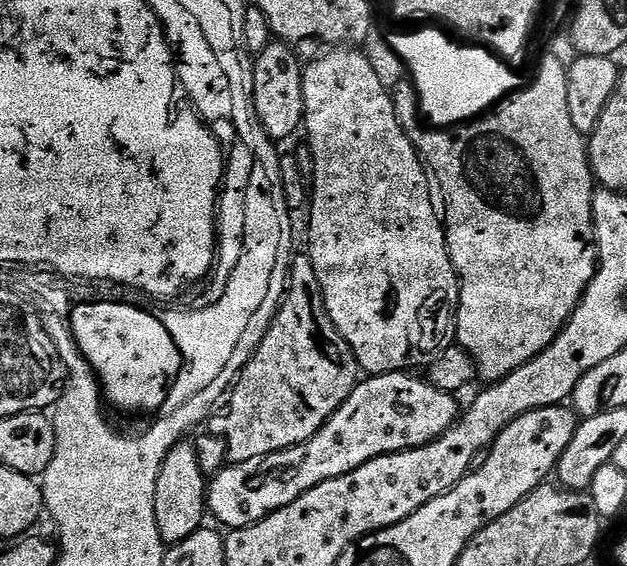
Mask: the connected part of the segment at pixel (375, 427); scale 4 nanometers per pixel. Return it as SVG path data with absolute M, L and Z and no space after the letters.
M409 371L400 373L379 373L358 380L351 395L327 419L327 423L309 441L272 453L259 459L251 459L247 463L226 464L223 471L212 477L207 485L207 509L218 521L218 526L225 525L226 530L242 529L248 525L259 523L267 515L295 503L299 495L311 491L319 483L332 477L347 475L359 467L363 467L371 459L382 457L388 453L402 453L408 449L418 449L430 445L435 439L442 437L458 420L458 398L451 393L439 391L429 384L428 380L421 381Z

